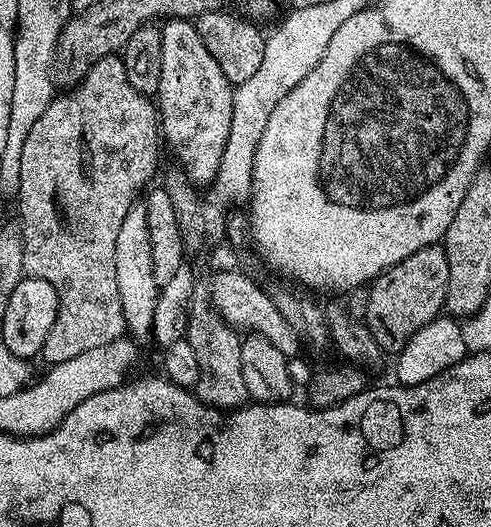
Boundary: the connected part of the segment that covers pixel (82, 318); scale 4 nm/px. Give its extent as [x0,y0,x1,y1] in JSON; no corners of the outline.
[20,55,162,367]

